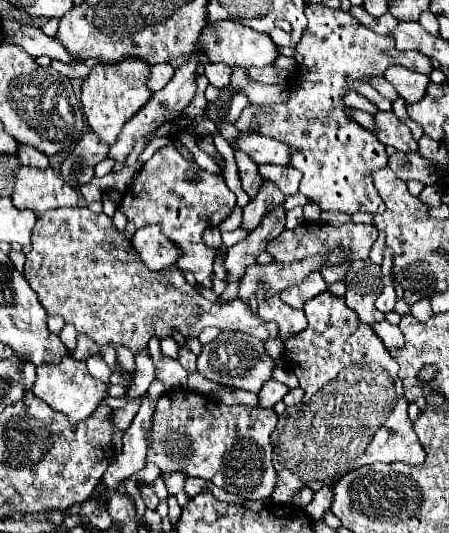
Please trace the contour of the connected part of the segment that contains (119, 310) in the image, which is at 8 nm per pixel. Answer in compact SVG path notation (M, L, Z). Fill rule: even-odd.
M58 208L44 212L32 236L32 252L26 258L24 276L32 290L38 294L40 304L46 308L48 314L60 314L66 322L76 326L76 332L88 334L100 346L112 342L118 346L128 346L132 352L146 348L152 336L166 338L176 328L184 338L198 336L204 328L216 326L220 330L238 330L250 336L258 336L260 340L280 338L278 324L264 322L252 308L242 300L232 300L226 304L212 304L204 300L182 276L178 268L170 272L150 272L138 254L134 252L130 240L118 232L112 224L112 218L106 214L94 214L88 208Z

